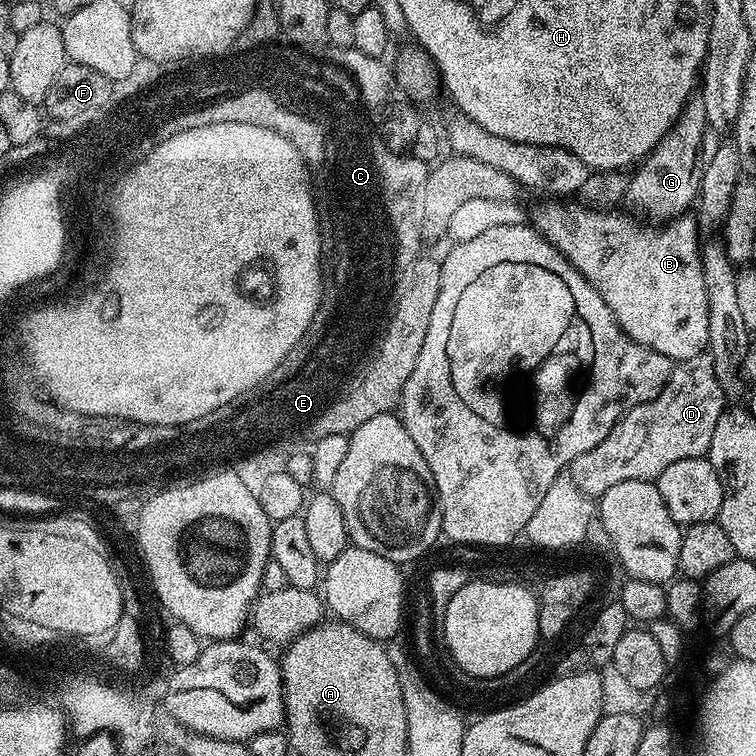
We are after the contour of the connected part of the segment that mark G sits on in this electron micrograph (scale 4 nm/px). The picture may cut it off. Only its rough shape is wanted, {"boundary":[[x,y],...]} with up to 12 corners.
{"boundary":[[693,94],[631,173],[627,203],[667,222],[700,195],[708,131]]}

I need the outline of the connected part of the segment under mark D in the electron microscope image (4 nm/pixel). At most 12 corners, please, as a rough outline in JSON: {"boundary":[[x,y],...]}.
{"boundary":[[711,363],[670,382],[570,466],[598,498],[707,457],[726,410]]}

